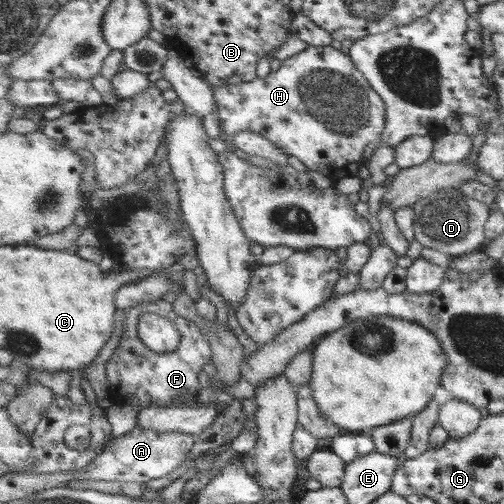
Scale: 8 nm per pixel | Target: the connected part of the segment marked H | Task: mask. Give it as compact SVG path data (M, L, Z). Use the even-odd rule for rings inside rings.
M310 46L304 52L281 62L276 71L251 82L214 87L219 103L219 124L233 137L241 131L253 131L268 138L288 155L296 156L309 171L318 172L334 182L358 176L363 152L374 141L381 141L387 124L387 106L381 95L347 53L333 46Z

